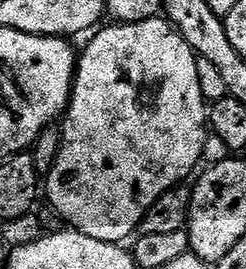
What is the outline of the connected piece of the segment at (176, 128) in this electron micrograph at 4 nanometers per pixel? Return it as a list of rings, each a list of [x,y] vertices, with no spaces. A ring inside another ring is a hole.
[[[155,18],[135,24],[114,22],[109,26],[111,28],[99,27],[89,37],[91,40],[87,42],[86,49],[83,52],[81,49],[78,56],[78,70],[74,73],[74,93],[70,95],[70,106],[66,109],[64,119],[60,124],[62,145],[59,147],[58,159],[54,161],[54,165],[45,177],[44,196],[50,199],[51,206],[70,223],[67,225],[73,231],[88,234],[88,238],[96,238],[100,242],[122,244],[126,242],[126,239],[129,241],[139,231],[142,219],[146,217],[148,210],[156,202],[156,198],[160,198],[160,194],[164,194],[170,188],[179,187],[190,175],[191,177],[195,175],[194,167],[201,162],[202,151],[206,148],[208,102],[204,94],[200,94],[200,74],[196,74],[198,56],[169,20]]]

